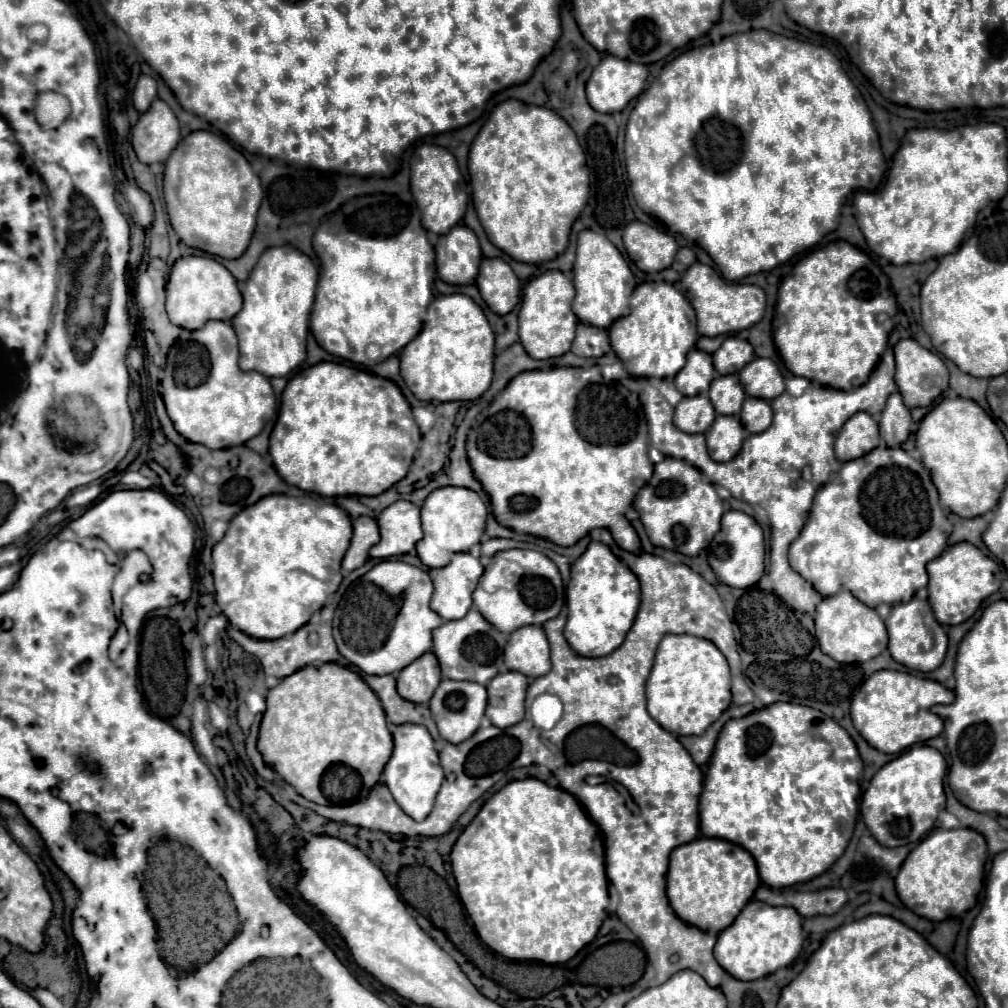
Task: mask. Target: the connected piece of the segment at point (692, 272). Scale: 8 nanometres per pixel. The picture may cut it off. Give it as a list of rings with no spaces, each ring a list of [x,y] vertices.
[[[695,262],[687,268],[681,278],[681,288],[695,308],[697,328],[703,336],[719,336],[727,332],[739,332],[751,328],[763,318],[765,312],[765,292],[755,284],[737,284],[723,280],[711,266]]]

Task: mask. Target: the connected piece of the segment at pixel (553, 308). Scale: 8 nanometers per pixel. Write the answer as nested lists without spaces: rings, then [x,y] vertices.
[[[549,270],[525,286],[519,310],[519,340],[531,358],[545,360],[569,352],[577,326],[577,316],[571,310],[573,296],[575,288],[561,270]]]

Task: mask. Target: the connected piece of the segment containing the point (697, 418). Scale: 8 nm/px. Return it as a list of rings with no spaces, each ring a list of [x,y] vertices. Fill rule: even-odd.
[[[687,396],[675,406],[673,424],[687,434],[705,432],[713,424],[713,420],[715,412],[707,396]]]

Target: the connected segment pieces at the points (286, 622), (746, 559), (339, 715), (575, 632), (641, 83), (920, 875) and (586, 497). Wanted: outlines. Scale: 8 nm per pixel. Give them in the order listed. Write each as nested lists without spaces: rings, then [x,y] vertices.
[[[269,494],[259,502],[243,508],[231,522],[223,540],[213,548],[213,578],[215,578],[215,600],[221,612],[229,618],[231,626],[241,632],[261,638],[275,640],[293,634],[297,628],[309,622],[309,618],[323,608],[327,596],[335,594],[343,574],[341,560],[349,548],[353,534],[349,514],[309,494],[285,496]]]
[[[729,510],[721,518],[721,532],[709,544],[709,566],[717,574],[717,580],[733,586],[733,588],[747,588],[759,582],[765,570],[765,542],[763,530],[759,524],[739,510]]]
[[[327,662],[321,666],[305,666],[293,672],[291,676],[285,676],[271,692],[277,694],[277,702],[273,702],[273,708],[281,710],[281,714],[279,716],[267,716],[267,712],[263,714],[257,746],[265,762],[271,768],[275,768],[285,778],[285,782],[289,782],[301,796],[313,800],[315,804],[329,804],[329,800],[321,794],[319,782],[327,766],[333,762],[335,764],[341,762],[357,770],[361,774],[365,790],[371,790],[379,782],[379,776],[393,752],[393,740],[391,732],[387,730],[387,718],[379,698],[363,682],[359,674],[335,662]]]
[[[591,542],[587,550],[573,562],[571,580],[567,584],[569,618],[563,634],[569,646],[587,658],[611,654],[621,646],[633,624],[639,608],[639,598],[639,580],[633,576],[633,572],[629,572],[627,564],[615,556],[607,544]]]
[[[605,56],[587,82],[587,100],[597,112],[621,112],[643,92],[647,76],[643,64]]]
[[[935,828],[905,858],[895,878],[895,888],[901,902],[909,910],[939,922],[951,916],[959,916],[961,912],[975,906],[977,894],[984,882],[986,861],[987,844],[979,832],[971,828]]]
[[[599,366],[591,368],[549,368],[549,370],[529,370],[517,374],[507,388],[493,398],[493,402],[477,416],[475,428],[469,430],[469,462],[473,468],[475,478],[481,482],[485,492],[489,494],[491,506],[493,506],[493,516],[501,526],[507,526],[515,532],[523,534],[533,534],[539,538],[547,538],[559,546],[573,546],[577,540],[589,534],[593,528],[609,528],[611,536],[615,538],[615,544],[627,552],[641,554],[641,542],[629,520],[625,518],[625,510],[631,506],[635,494],[651,480],[653,474],[653,464],[647,456],[649,452],[649,434],[647,434],[647,422],[643,408],[639,400],[631,398],[631,394],[621,386],[621,384],[603,384],[603,376]]]

